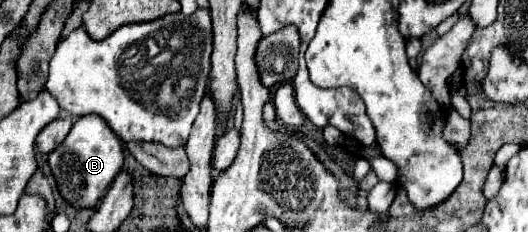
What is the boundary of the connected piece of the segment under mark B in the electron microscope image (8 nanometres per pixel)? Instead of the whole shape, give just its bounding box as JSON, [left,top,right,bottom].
[49,116,123,208]

